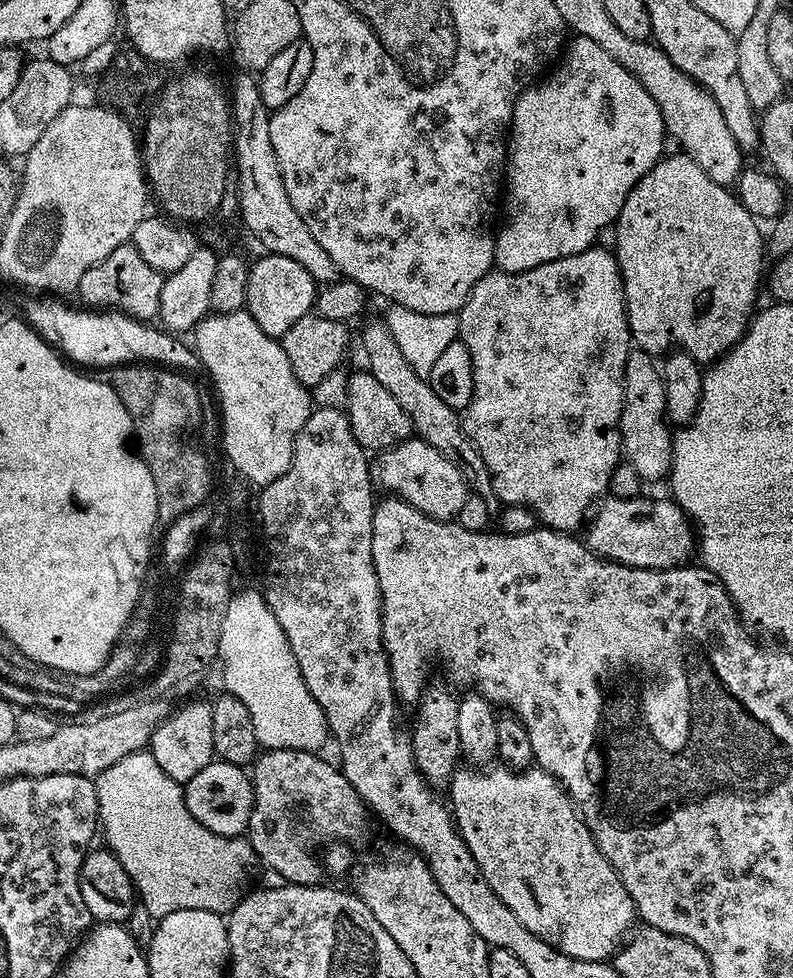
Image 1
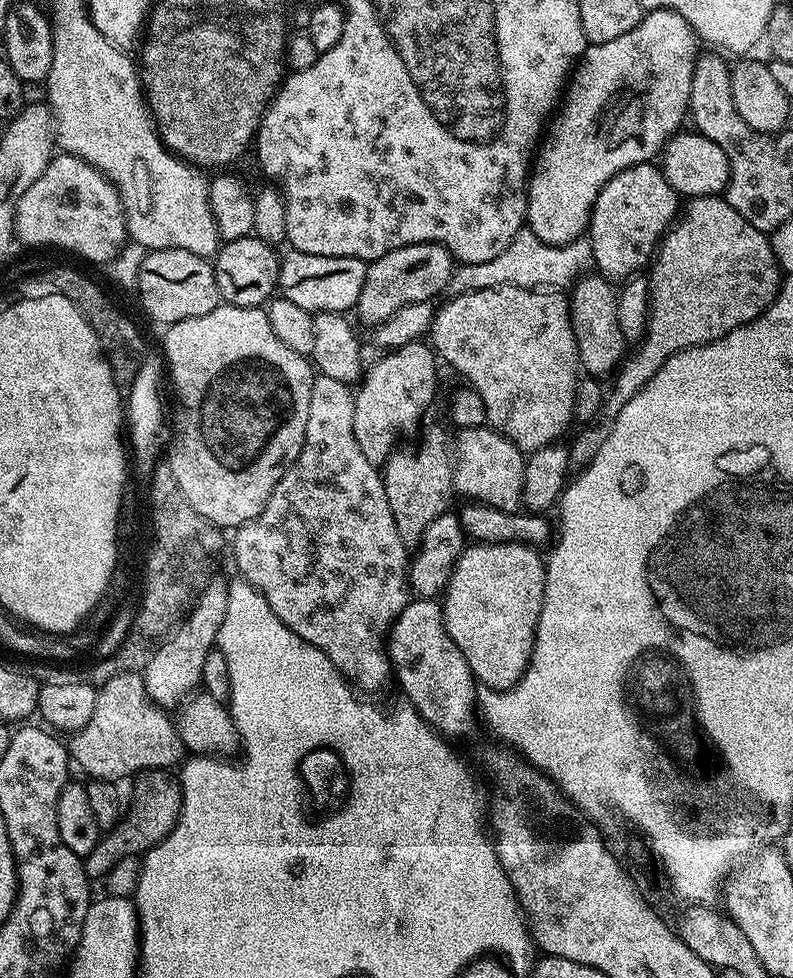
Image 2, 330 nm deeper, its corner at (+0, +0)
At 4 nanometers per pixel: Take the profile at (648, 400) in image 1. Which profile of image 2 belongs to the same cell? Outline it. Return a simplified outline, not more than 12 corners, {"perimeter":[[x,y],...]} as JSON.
{"perimeter":[[603,275],[571,285],[583,371],[608,378],[625,359],[617,289]]}

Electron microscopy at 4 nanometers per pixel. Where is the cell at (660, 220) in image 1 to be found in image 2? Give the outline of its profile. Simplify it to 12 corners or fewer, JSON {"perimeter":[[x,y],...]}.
{"perimeter":[[655,163],[602,186],[586,229],[608,278],[647,269],[681,197]]}

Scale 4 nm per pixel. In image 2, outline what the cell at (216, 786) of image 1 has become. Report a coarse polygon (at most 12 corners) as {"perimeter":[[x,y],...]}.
{"perimeter":[[164,770],[135,777],[132,813],[101,839],[90,868],[154,847],[180,817],[179,783]]}

